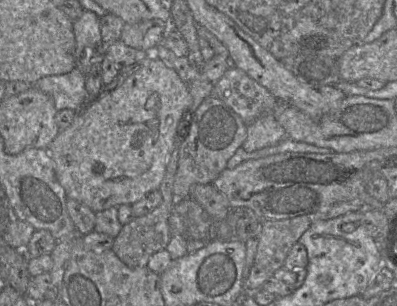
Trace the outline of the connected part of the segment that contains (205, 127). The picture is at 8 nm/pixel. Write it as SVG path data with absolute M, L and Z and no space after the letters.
M209 96L196 109L186 139L180 146L178 165L173 182L173 195L182 200L190 195L195 184L212 184L227 167L228 160L240 148L247 136L247 126L220 99Z

